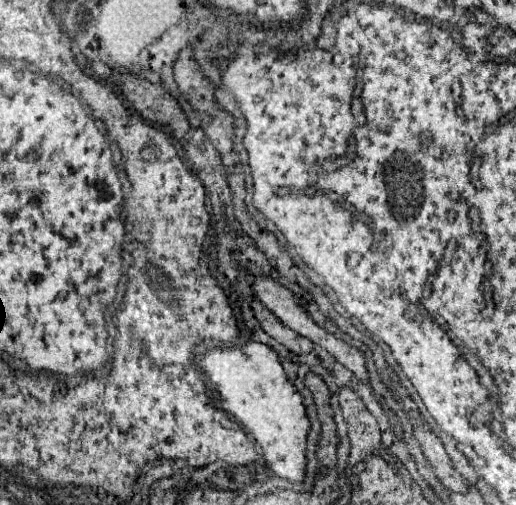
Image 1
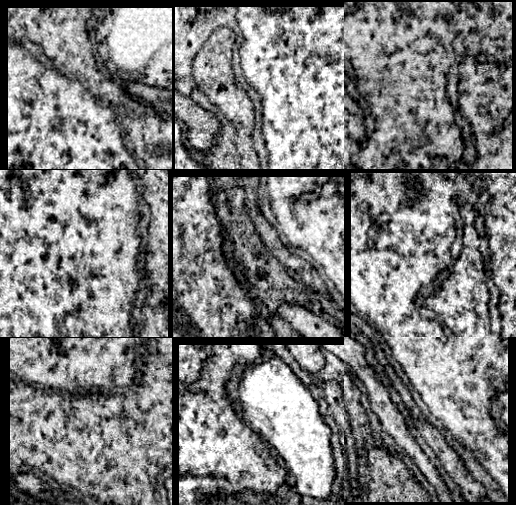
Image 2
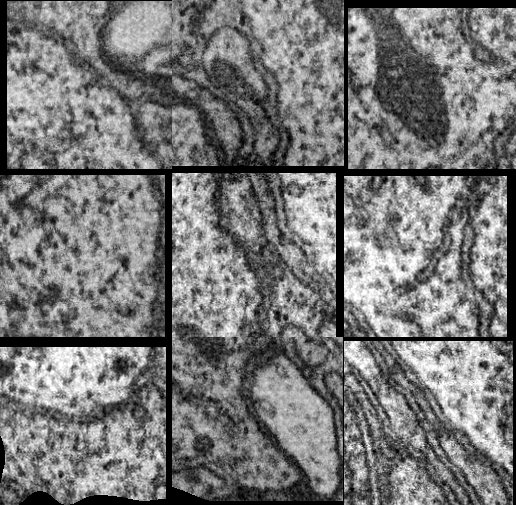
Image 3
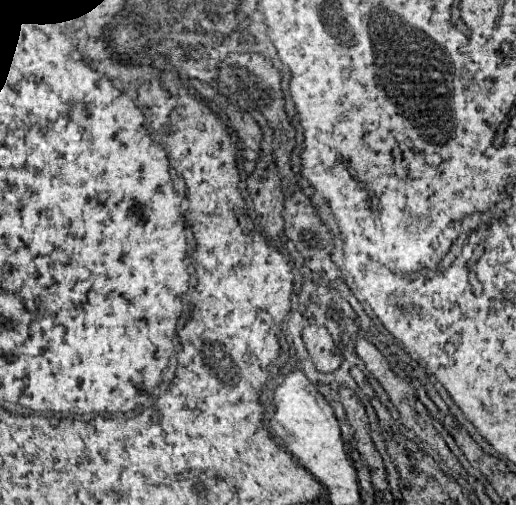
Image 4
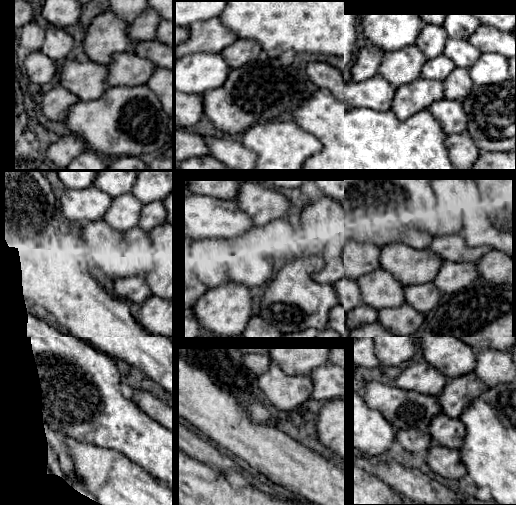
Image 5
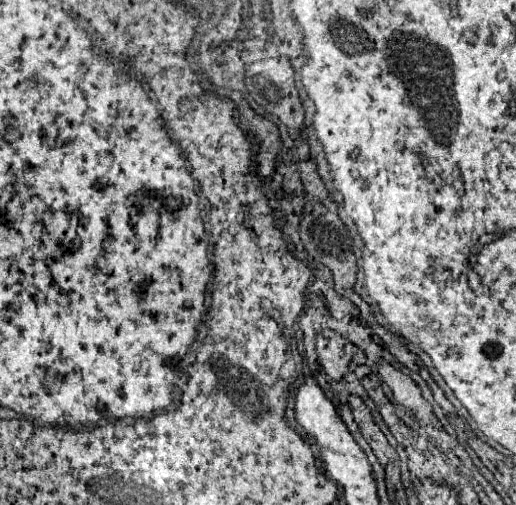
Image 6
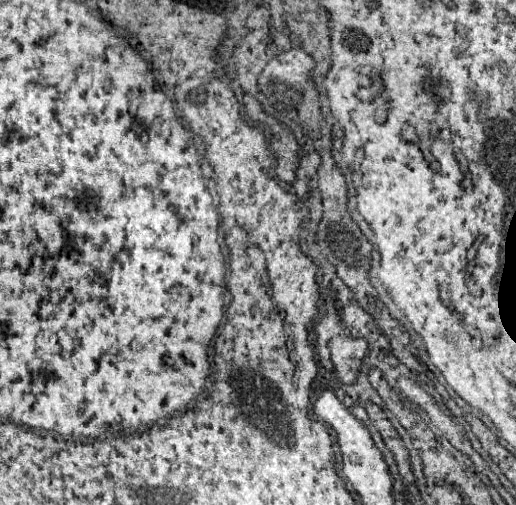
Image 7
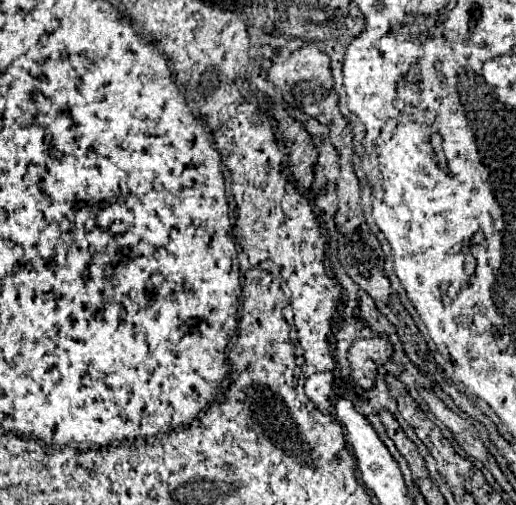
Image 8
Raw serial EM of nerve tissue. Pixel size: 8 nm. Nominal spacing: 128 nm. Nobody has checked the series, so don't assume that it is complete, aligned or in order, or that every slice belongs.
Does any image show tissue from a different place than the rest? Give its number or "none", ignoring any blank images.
5

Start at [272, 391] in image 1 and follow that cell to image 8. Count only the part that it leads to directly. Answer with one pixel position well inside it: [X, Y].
[379, 471]

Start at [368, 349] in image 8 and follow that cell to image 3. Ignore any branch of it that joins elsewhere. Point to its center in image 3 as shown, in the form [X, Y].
[310, 348]

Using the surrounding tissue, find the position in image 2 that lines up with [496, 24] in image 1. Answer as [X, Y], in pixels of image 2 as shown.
[492, 25]

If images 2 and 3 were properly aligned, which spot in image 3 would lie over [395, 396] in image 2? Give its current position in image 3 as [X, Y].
[400, 403]

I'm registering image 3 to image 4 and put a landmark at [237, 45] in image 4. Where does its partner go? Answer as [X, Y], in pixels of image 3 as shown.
[236, 43]

